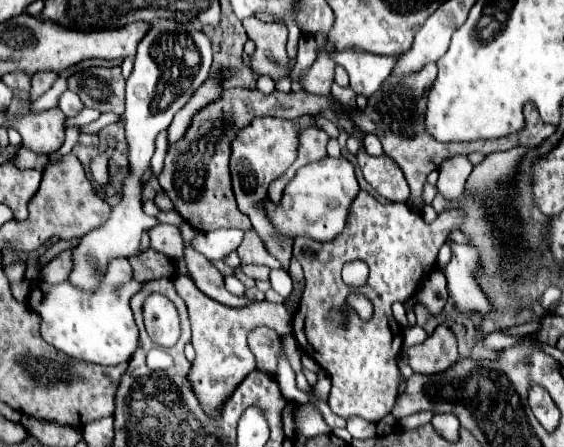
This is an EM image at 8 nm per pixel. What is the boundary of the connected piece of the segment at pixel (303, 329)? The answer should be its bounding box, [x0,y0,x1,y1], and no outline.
[293,191,465,423]

